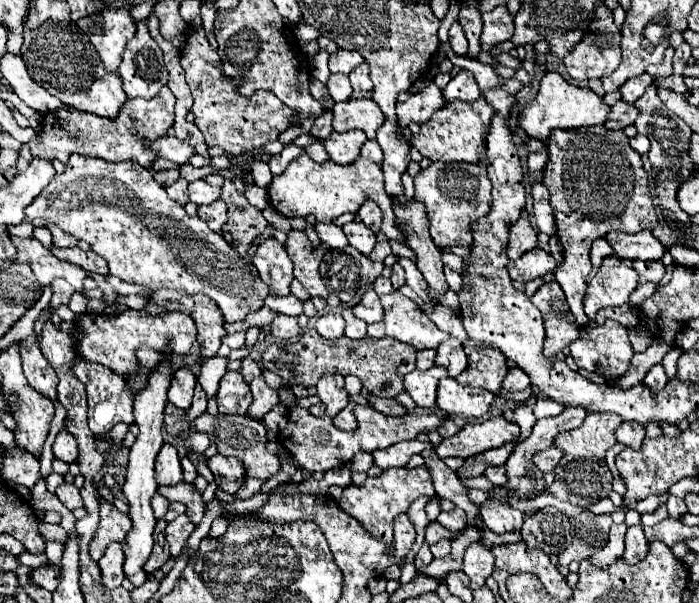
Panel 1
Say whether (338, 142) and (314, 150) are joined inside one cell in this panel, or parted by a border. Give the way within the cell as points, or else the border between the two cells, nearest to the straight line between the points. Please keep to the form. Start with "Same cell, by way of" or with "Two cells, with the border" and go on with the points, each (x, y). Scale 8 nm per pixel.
Two cells, with the border (322, 140), (326, 152), (328, 153), (329, 160)

